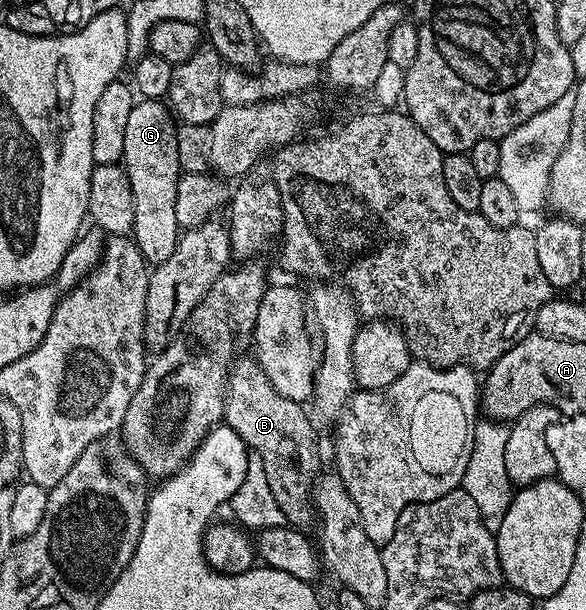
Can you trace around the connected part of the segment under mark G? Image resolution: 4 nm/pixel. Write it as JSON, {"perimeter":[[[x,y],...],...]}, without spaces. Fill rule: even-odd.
{"perimeter":[[[141,98],[131,107],[125,126],[125,146],[121,164],[130,179],[134,197],[132,238],[151,266],[161,265],[177,246],[181,233],[177,223],[175,200],[177,185],[182,176],[178,159],[178,125],[170,107],[163,100]]]}

